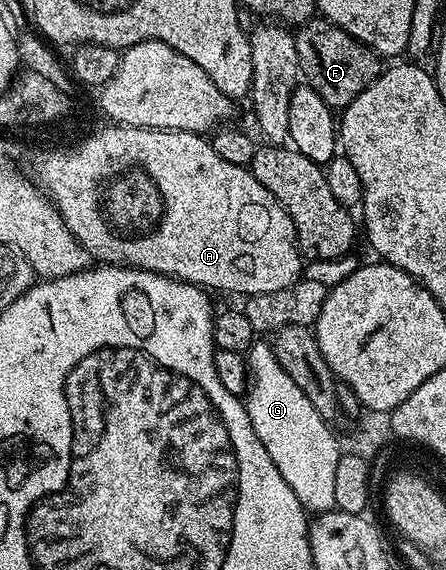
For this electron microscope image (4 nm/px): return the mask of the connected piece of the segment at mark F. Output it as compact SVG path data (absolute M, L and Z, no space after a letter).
M315 17L301 24L294 35L296 41L296 53L298 54L298 69L305 86L311 87L332 109L344 109L353 99L360 97L368 85L372 85L384 70L384 63L379 56L374 54L371 47L366 47L360 41L356 41L344 29L340 29L335 23L329 23L327 19Z

